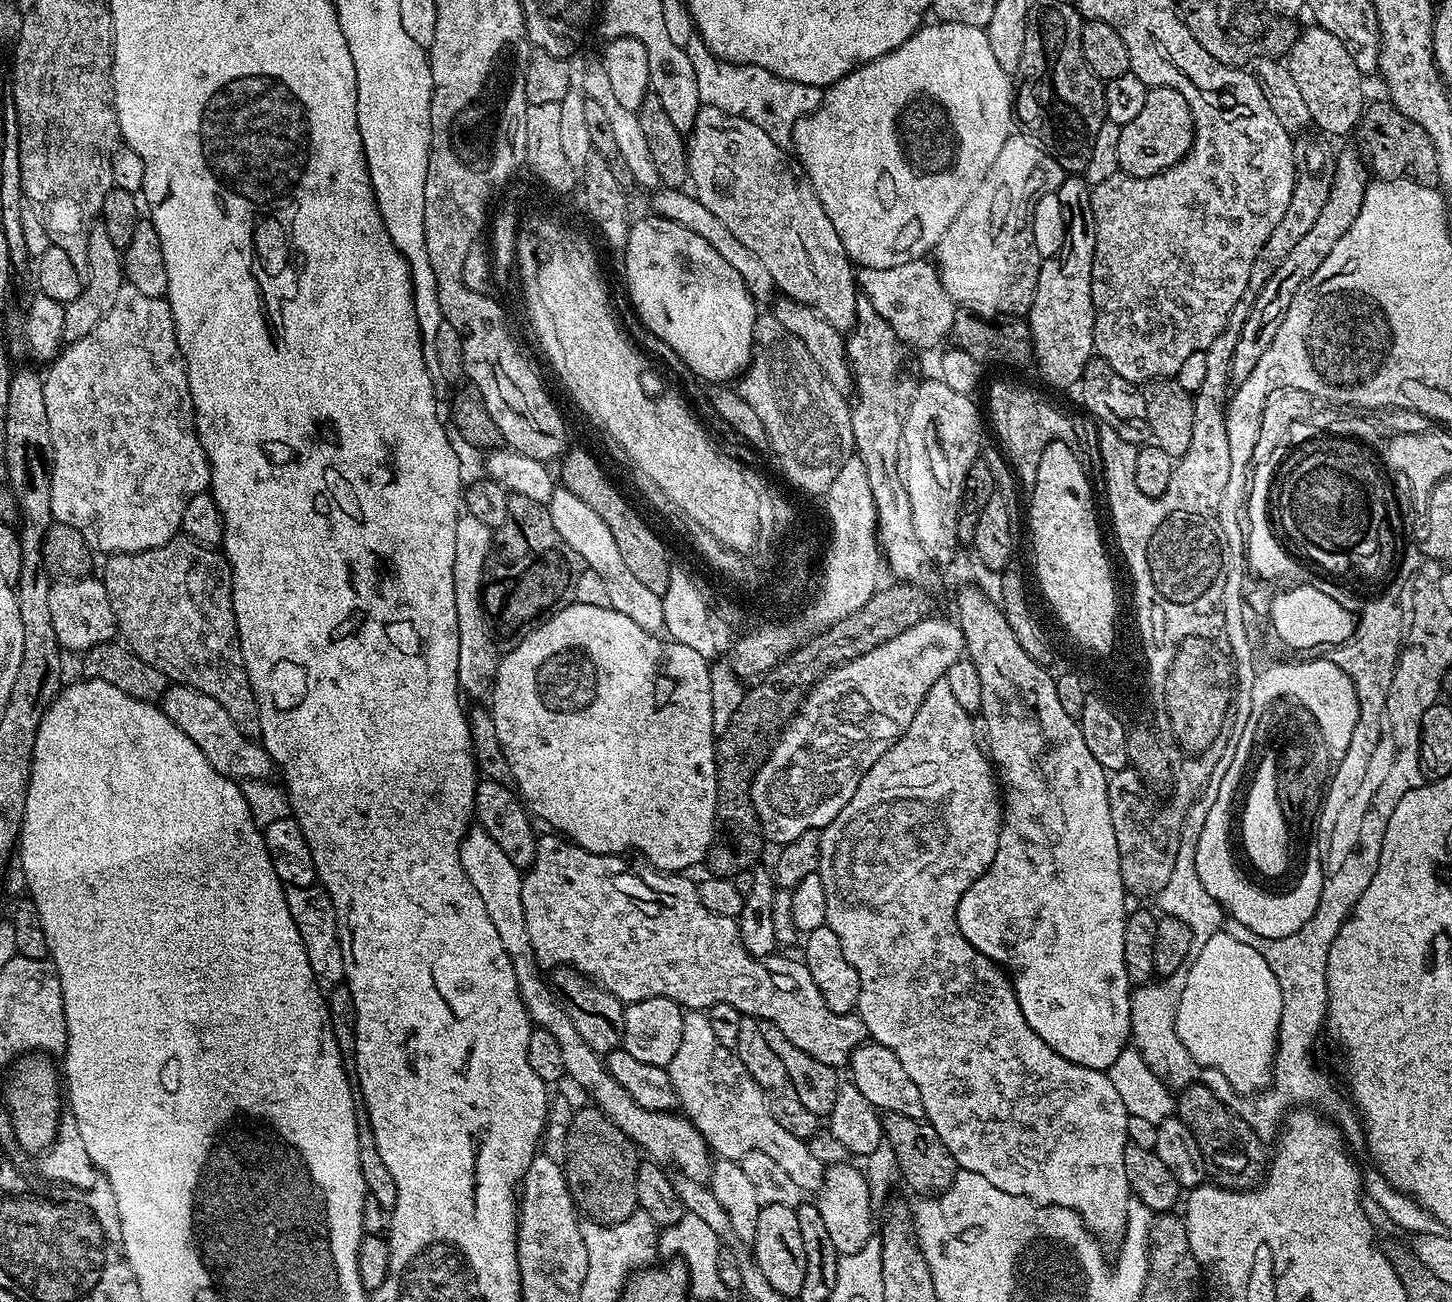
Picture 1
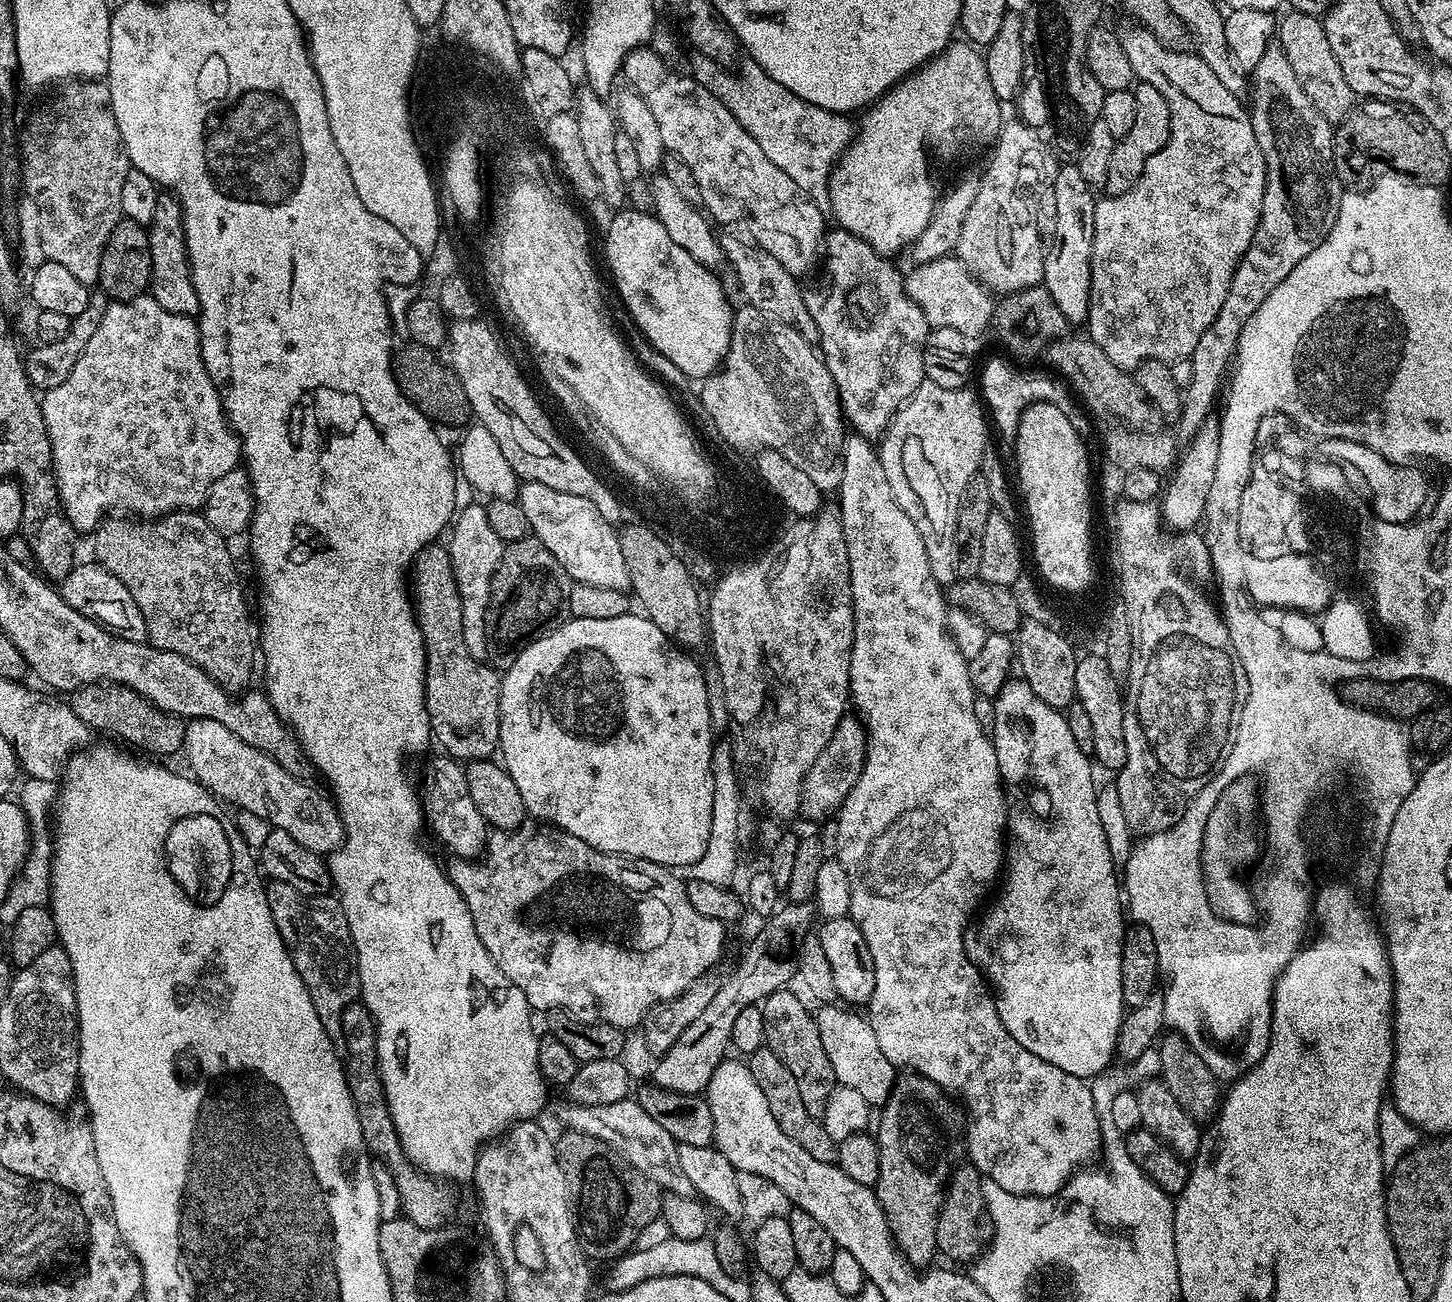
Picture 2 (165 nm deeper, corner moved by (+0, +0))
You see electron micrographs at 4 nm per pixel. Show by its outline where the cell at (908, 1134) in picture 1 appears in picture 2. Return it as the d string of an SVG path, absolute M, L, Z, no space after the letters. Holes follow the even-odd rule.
M964 1162L953 1171L944 1200L940 1204L940 1217L936 1227L936 1247L952 1260L977 1259L991 1245L992 1218L988 1215L988 1203L984 1200L984 1180L971 1162Z

